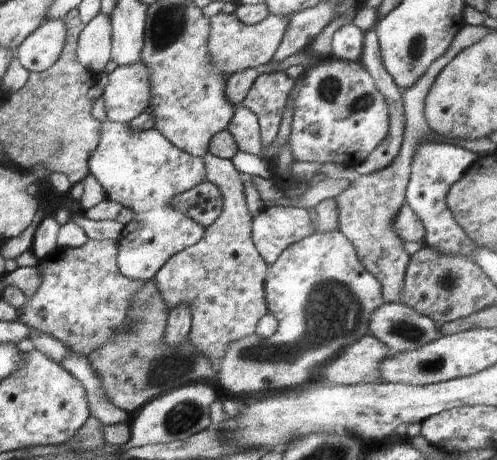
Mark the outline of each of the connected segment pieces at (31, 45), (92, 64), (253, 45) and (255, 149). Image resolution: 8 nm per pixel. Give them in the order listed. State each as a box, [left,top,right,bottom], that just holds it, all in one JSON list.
[[15,18,69,72],[78,13,111,72],[209,12,290,78],[227,107,262,156]]

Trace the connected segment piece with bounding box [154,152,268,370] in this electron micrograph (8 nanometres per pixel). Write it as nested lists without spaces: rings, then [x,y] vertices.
[[[209,152],[201,157],[205,161],[205,180],[220,190],[223,209],[220,216],[205,229],[204,238],[174,255],[154,276],[154,282],[169,311],[182,304],[190,306],[193,322],[188,338],[217,370],[220,360],[230,348],[229,344],[254,336],[257,324],[268,312],[264,300],[266,264],[253,242],[253,218],[246,205],[244,177],[231,159]]]

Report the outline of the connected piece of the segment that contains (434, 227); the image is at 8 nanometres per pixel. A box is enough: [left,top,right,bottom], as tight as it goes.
[405,140,480,257]

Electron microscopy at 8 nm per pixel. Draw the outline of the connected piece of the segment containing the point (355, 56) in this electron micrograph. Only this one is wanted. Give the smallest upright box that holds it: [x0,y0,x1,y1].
[329,22,365,62]

